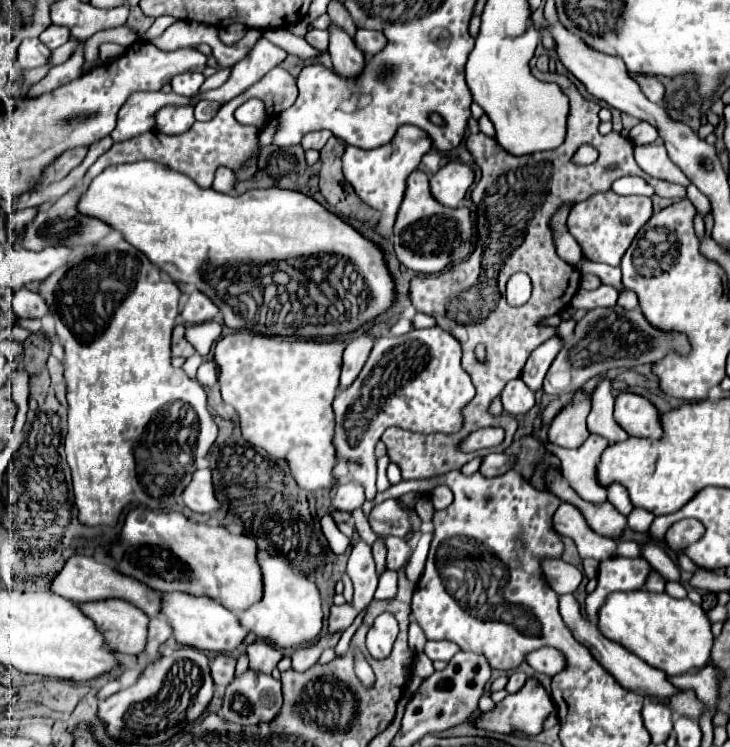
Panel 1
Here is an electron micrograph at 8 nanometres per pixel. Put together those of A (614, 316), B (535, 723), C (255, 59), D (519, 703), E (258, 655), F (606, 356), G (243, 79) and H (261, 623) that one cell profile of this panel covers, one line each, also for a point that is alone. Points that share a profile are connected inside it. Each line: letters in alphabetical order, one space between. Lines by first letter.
A F
B D
C G
E
H

